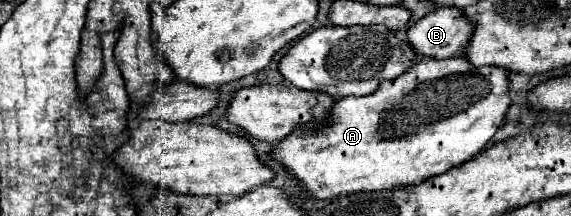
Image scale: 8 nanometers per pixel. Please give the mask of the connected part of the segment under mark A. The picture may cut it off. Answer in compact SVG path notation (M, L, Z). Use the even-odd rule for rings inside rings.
M452 56L452 58L442 58L442 60L426 60L422 58L418 64L414 64L410 70L406 70L402 76L394 78L394 80L382 80L378 92L372 92L370 96L346 96L342 100L338 100L332 108L332 116L330 116L330 124L326 124L324 128L306 128L300 132L290 134L286 140L282 140L280 144L274 146L272 156L282 160L282 164L290 170L290 174L294 174L300 180L300 188L302 192L306 192L308 196L326 200L326 198L336 198L336 196L346 196L346 194L354 194L354 192L370 192L370 190L386 190L386 188L402 188L402 186L410 186L410 184L418 184L430 176L438 176L470 158L474 158L478 152L484 150L484 146L488 144L488 140L502 128L506 112L510 108L510 82L508 76L512 72L506 72L506 68L490 68L490 66L482 66L482 68L474 68L464 56ZM384 132L396 132L396 136L386 138Z

